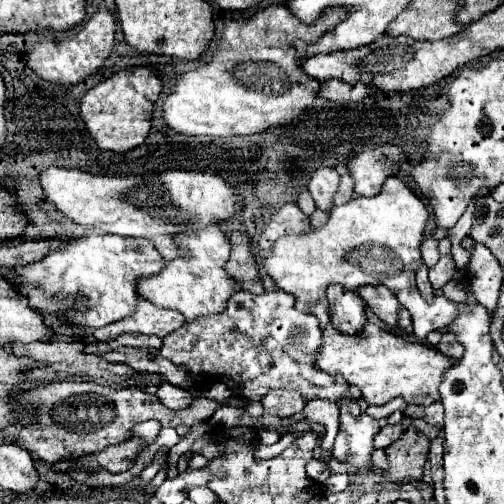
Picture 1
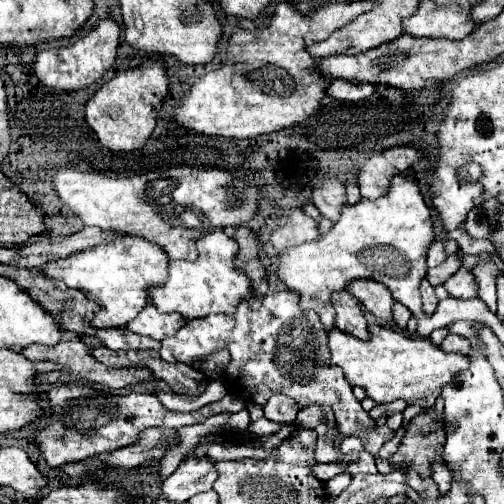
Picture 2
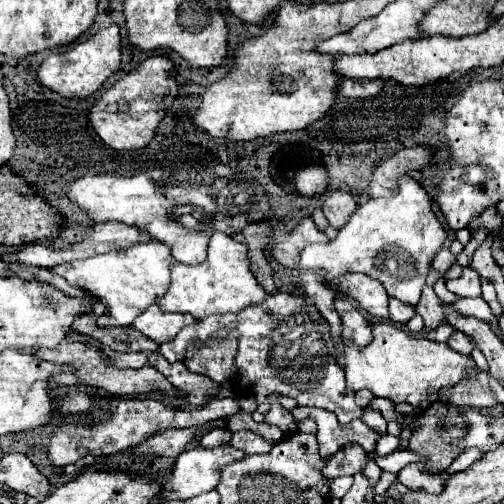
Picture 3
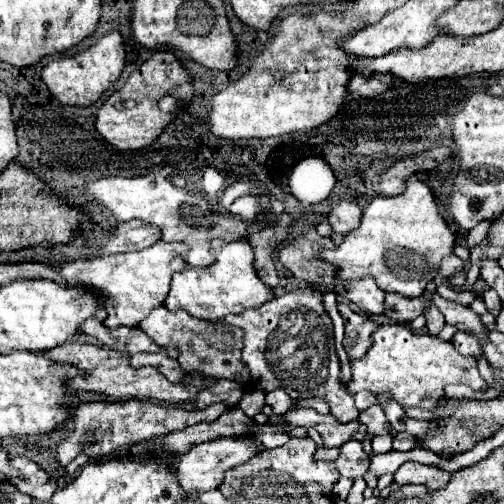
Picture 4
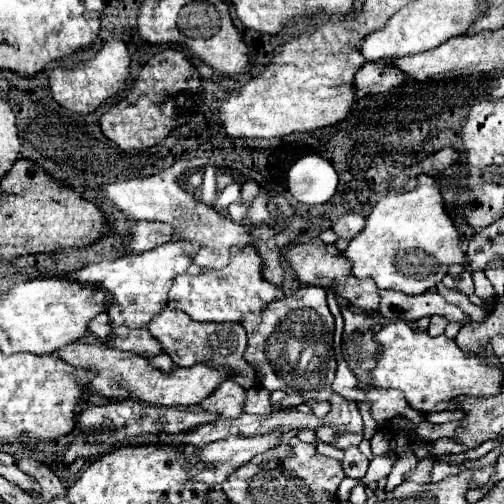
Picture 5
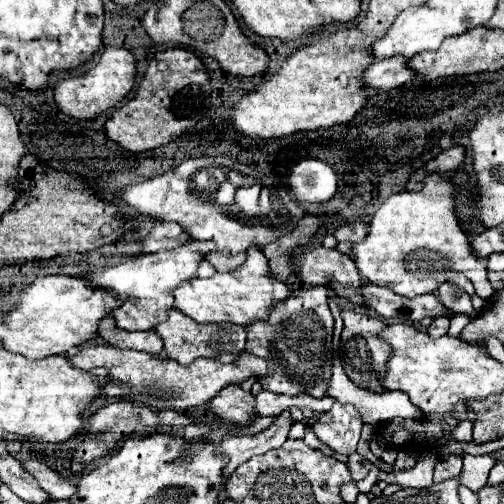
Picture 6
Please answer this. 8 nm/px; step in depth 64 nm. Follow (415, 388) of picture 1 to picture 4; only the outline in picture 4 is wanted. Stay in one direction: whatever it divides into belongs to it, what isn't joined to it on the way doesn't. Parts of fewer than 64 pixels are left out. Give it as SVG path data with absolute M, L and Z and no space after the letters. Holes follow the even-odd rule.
M386 324L374 332L370 350L360 360L350 360L352 380L346 384L352 394L370 390L376 396L388 394L400 406L420 406L432 410L444 396L448 384L468 384L474 390L486 390L488 384L478 374L476 358L466 358L456 352L450 342L430 334L412 334L404 324Z

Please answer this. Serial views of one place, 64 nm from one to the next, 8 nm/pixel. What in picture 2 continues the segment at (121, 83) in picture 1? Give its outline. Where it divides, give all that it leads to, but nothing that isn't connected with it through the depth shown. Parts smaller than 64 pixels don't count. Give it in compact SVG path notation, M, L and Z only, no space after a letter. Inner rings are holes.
M144 62L142 66L118 72L86 102L86 122L96 132L100 144L110 150L130 152L142 148L156 126L160 105L168 94L166 68L154 62Z

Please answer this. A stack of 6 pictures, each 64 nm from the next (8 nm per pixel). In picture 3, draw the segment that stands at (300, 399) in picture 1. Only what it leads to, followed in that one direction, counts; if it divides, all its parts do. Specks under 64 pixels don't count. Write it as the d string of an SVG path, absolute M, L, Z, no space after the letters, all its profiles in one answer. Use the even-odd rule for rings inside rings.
M272 402L268 414L264 416L264 422L278 426L278 428L280 428L282 432L286 432L286 434L298 432L296 420L294 420L294 416L292 416L292 410L286 410L280 402Z

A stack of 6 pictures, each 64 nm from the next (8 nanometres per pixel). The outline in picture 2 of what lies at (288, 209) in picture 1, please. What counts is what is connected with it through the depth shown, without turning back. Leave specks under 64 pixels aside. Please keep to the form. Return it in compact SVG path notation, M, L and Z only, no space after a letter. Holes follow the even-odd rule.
M290 208L280 218L280 224L270 234L270 238L264 242L264 252L268 254L268 258L274 258L282 252L282 248L302 244L316 236L318 236L316 222L310 216L306 216L300 208Z

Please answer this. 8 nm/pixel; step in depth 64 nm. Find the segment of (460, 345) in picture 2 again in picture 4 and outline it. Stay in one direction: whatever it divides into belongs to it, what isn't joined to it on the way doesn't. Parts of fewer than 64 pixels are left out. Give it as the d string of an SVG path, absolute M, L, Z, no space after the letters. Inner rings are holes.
M456 332L452 344L464 356L480 356L480 340L476 340L476 336L468 336L466 332Z

